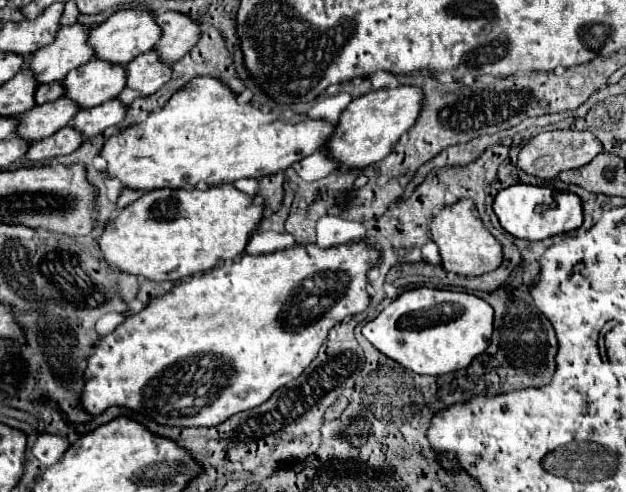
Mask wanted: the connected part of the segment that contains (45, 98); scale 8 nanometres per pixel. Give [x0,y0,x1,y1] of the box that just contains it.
[35,81,65,105]

